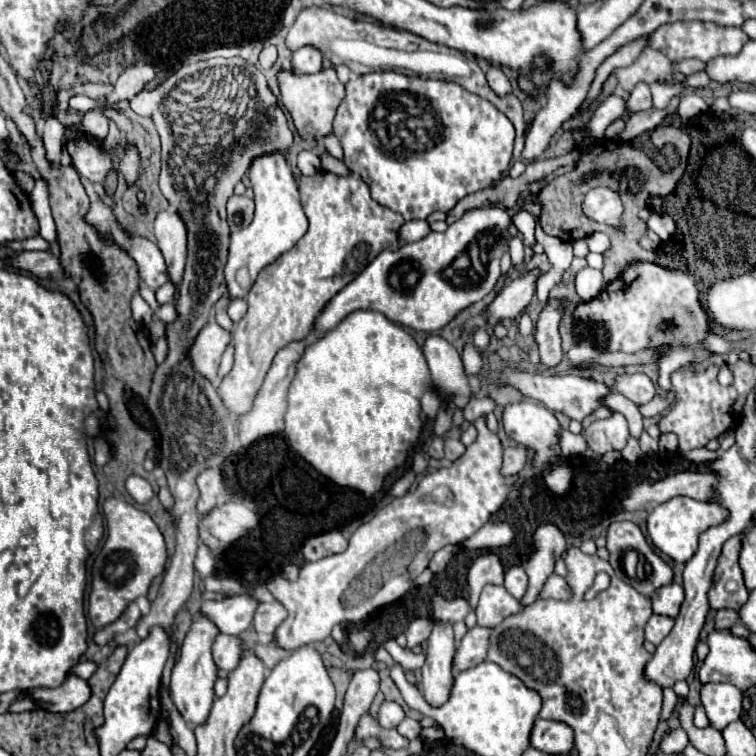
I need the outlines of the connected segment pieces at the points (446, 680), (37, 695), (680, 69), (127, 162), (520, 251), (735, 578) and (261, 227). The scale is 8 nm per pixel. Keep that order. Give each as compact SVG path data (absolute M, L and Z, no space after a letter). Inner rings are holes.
M436 622L426 646L426 662L422 666L422 694L428 704L442 706L450 698L454 682L452 658L456 654L452 626Z
M70 674L58 688L34 688L28 694L48 712L72 712L90 700L92 688L86 680Z
M682 60L682 62L676 64L676 72L682 74L682 76L692 76L692 74L704 70L704 66L706 64L700 62L700 60Z
M128 148L124 154L122 154L122 158L120 158L120 170L122 170L122 174L124 174L124 180L128 182L128 184L134 184L136 182L136 178L138 178L138 162L140 162L140 156L138 156L138 152L134 150L134 148Z
M512 238L510 242L510 258L512 258L512 266L518 266L524 262L524 244L520 238Z
M736 534L736 538L728 538L728 542L724 542L724 550L720 552L708 592L710 608L714 610L740 610L740 606L748 600L748 590L744 586L744 576L738 562L744 536L746 534Z
M276 150L272 154L256 156L252 160L252 166L248 168L248 178L254 190L256 214L250 226L234 232L230 238L230 254L228 254L228 264L226 264L224 274L226 274L228 294L232 298L244 298L248 290L252 288L256 274L264 266L272 264L280 254L292 250L292 246L308 230L308 220L302 212L300 198L298 198L296 178L282 152Z

